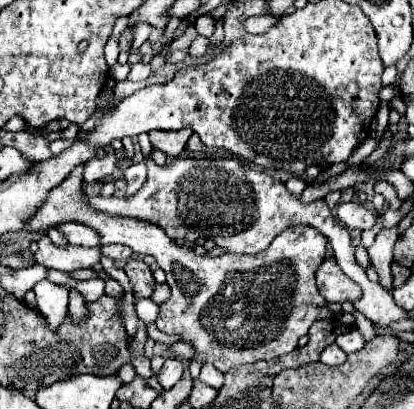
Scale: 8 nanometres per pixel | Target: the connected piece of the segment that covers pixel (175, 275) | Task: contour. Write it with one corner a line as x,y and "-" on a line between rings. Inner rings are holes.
77,168
63,184
49,192
47,200
25,222
25,230
43,232
59,226
61,222
81,222
99,234
101,246
125,244
137,254
153,256
157,264
165,270
167,284
171,286
171,298
159,306
159,320
155,324
165,334
179,334
183,336
183,340
193,342
193,346
197,348
195,360
211,362
221,372
227,372
241,364
253,364
257,360
273,360
277,356
293,352
297,348
297,340
307,334
309,326
315,320
333,318
333,314
327,308
321,308
325,306
325,300
321,298
315,284
315,270
327,254
327,238
319,234
319,230
313,230
311,226
291,226
289,230
283,230
259,254
199,256
191,248
169,240
165,230
161,230
161,226
153,222
125,216
109,216
91,208
85,198
83,186
73,186
73,180
77,180

